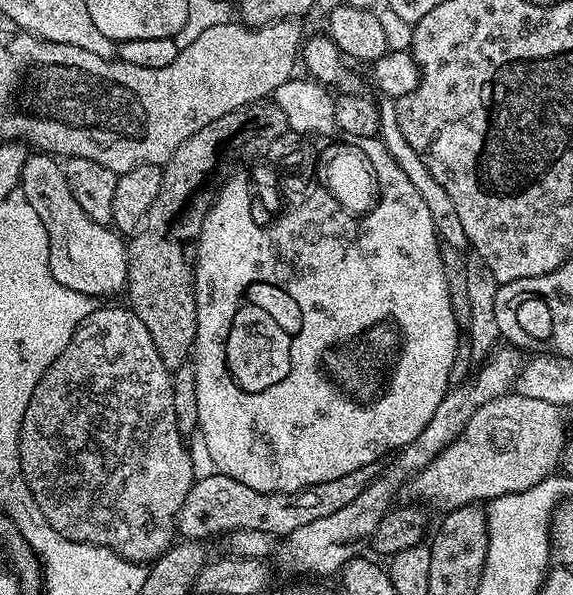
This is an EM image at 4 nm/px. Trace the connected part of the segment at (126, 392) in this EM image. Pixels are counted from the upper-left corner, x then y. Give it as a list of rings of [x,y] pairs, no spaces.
[[[95,307],[88,316],[79,323],[79,329],[71,335],[71,341],[61,350],[59,357],[43,372],[37,382],[29,402],[25,406],[25,418],[19,431],[19,470],[27,489],[33,494],[37,506],[41,506],[41,514],[49,518],[49,526],[57,530],[65,538],[73,542],[85,542],[105,546],[119,556],[136,562],[154,562],[163,552],[170,548],[177,536],[179,511],[189,494],[191,485],[195,483],[193,464],[190,462],[190,450],[184,433],[177,426],[177,414],[173,410],[173,386],[171,385],[172,369],[161,362],[161,354],[157,354],[157,346],[153,346],[153,338],[149,338],[149,330],[141,318],[132,312],[130,307],[103,308]]]

